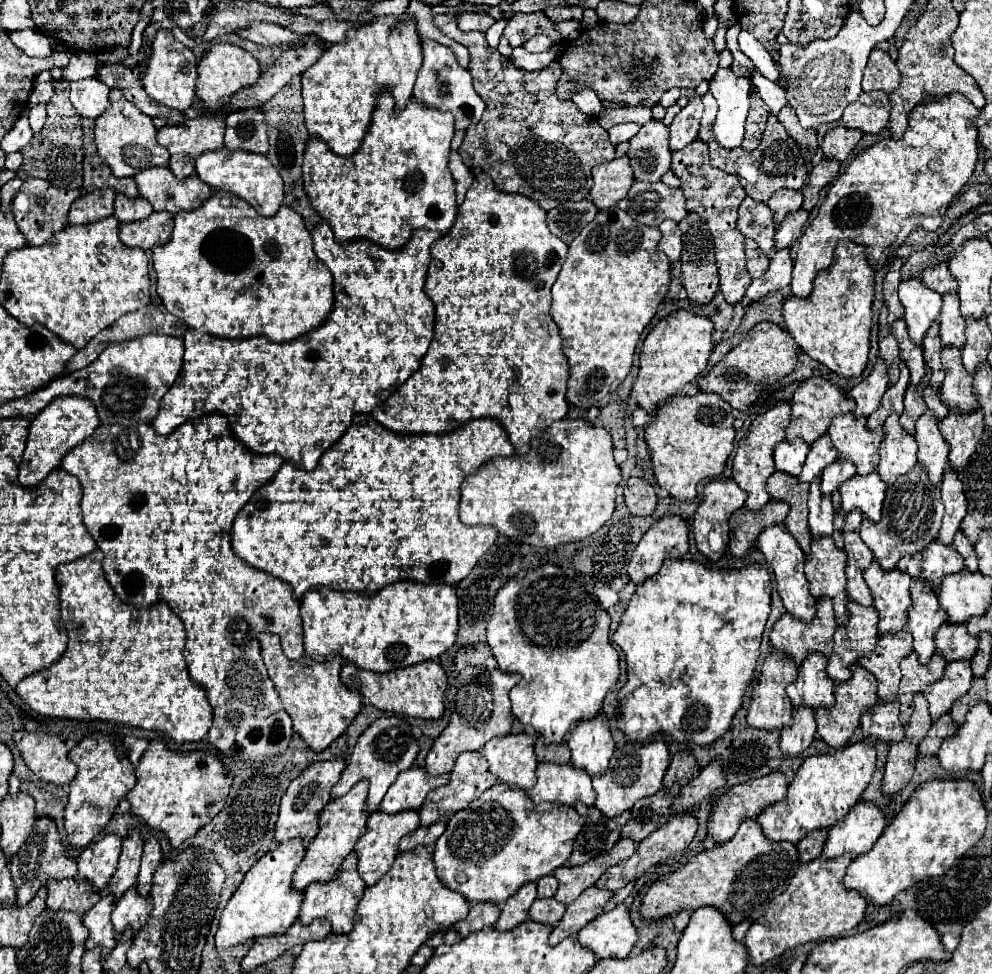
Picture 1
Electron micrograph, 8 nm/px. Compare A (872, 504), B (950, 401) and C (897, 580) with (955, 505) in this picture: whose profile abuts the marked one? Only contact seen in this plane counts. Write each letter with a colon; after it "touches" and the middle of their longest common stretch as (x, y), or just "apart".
A: apart
B: apart
C: apart

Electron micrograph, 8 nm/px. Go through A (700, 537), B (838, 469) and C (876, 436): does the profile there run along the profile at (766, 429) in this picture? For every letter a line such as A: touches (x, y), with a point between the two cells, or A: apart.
A: touches (741, 488)
B: apart
C: apart

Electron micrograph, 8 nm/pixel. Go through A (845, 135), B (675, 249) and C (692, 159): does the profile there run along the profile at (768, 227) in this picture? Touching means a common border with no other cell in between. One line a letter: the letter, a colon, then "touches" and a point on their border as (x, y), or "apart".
A: apart
B: apart
C: touches (736, 219)

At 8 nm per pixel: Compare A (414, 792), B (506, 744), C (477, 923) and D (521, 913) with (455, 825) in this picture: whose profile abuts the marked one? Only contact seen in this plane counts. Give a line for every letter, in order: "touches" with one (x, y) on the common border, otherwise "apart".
A: apart
B: touches (512, 785)
C: touches (486, 902)
D: touches (516, 890)

